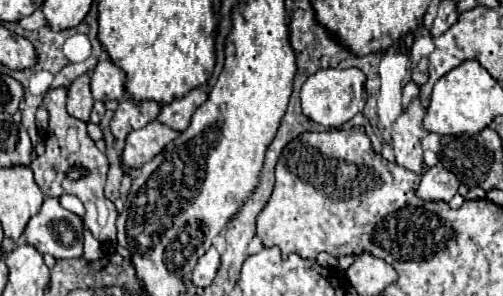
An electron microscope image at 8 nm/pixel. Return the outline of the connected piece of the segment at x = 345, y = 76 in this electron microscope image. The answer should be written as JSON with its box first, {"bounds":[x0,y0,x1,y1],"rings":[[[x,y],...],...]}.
{"bounds":[300,68,366,128],"rings":[[[326,68],[310,76],[300,92],[302,98],[302,112],[308,116],[312,122],[318,122],[326,128],[340,128],[348,120],[352,120],[358,112],[364,110],[366,106],[366,76],[358,68],[346,68],[346,70],[336,70],[336,68]]]}

